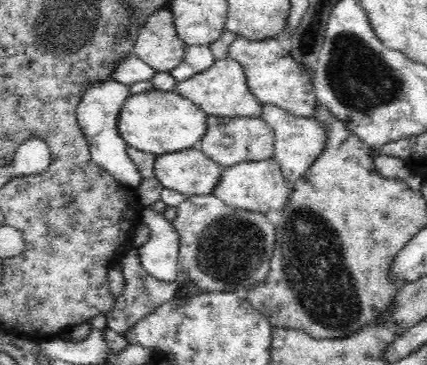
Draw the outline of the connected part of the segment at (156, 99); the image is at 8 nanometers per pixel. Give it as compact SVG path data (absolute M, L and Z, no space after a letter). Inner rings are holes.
M152 89L138 94L130 94L122 104L118 131L121 138L137 150L162 155L178 150L196 148L205 136L209 116L193 102L173 91Z

